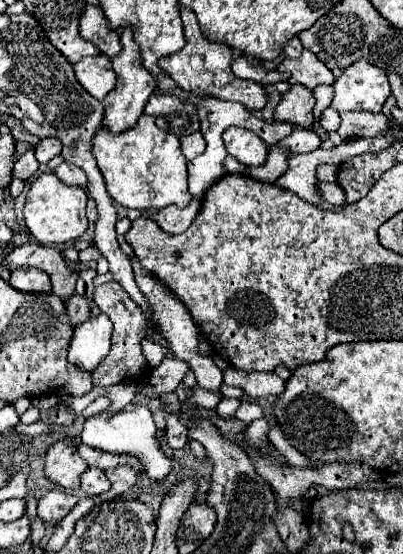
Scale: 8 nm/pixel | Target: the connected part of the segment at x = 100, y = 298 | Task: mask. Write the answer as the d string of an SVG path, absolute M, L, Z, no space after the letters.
M111 281L111 283L103 283L99 287L95 287L95 293L93 293L93 299L95 299L95 305L113 321L113 333L111 333L111 351L109 355L97 365L97 369L93 371L93 385L115 385L119 381L125 381L125 379L137 379L141 377L143 373L149 371L147 367L147 361L145 361L145 355L141 351L141 339L145 337L143 335L143 327L145 327L145 321L143 321L143 315L139 315L139 307L135 307L135 303L131 303L131 299L127 299L127 295L123 295L119 283Z

